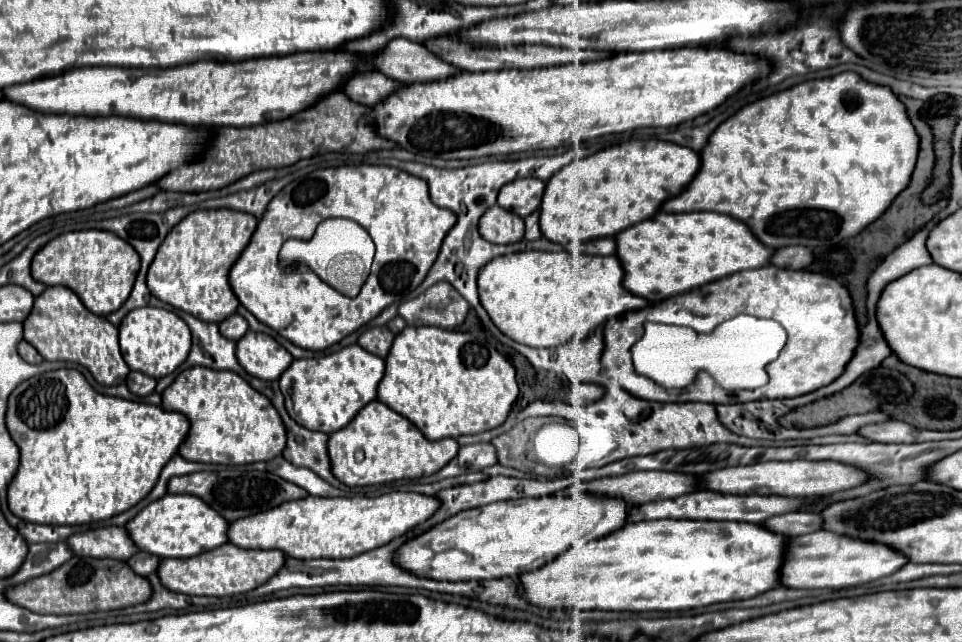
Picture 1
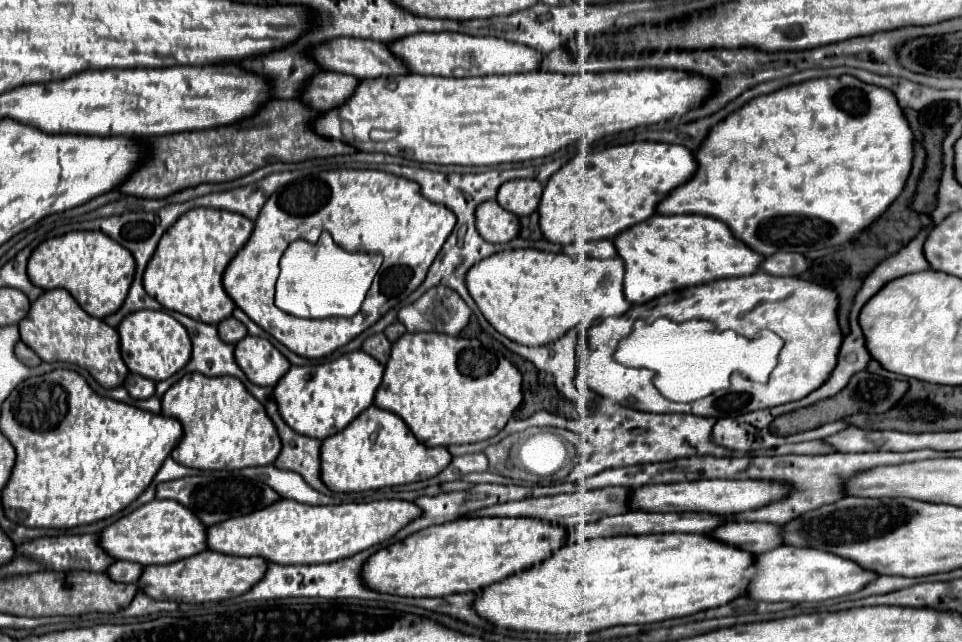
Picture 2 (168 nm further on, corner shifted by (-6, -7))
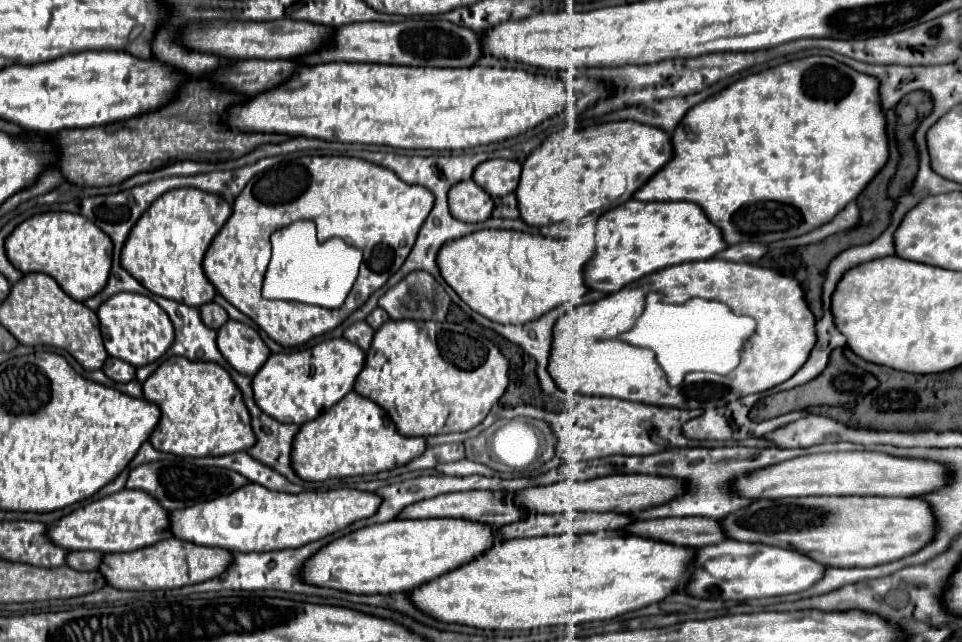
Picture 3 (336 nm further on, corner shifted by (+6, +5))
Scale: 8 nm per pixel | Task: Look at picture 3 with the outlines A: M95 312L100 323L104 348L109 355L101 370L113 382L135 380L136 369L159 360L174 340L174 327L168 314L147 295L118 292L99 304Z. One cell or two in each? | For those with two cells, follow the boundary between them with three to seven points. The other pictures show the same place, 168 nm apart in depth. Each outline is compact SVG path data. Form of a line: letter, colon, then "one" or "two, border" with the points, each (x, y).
A: two, border (109, 357), (113, 356), (124, 359), (136, 368)

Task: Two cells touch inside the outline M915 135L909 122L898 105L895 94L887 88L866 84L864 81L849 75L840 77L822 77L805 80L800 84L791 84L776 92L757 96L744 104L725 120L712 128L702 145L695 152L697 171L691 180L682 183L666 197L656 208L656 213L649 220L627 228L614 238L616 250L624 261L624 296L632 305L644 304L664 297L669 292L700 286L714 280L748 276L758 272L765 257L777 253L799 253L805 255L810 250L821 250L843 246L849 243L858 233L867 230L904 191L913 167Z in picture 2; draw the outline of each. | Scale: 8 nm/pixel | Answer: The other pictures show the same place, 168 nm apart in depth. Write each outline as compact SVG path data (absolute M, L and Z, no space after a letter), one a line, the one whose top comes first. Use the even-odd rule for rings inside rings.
M849 75L805 80L800 84L796 83L780 88L776 92L757 96L729 114L725 120L716 124L695 152L698 169L691 180L674 189L671 195L659 204L656 213L663 215L698 214L721 220L732 230L732 235L745 242L753 252L757 252L757 255L763 257L770 257L777 253L805 255L810 250L835 248L846 245L858 233L867 230L902 194L913 167L914 149L915 135L892 91L880 86L866 84L864 81Z
M655 213L649 220L618 234L614 244L625 265L624 296L632 305L651 302L669 292L714 280L754 274L765 260L732 235L724 222L698 214Z

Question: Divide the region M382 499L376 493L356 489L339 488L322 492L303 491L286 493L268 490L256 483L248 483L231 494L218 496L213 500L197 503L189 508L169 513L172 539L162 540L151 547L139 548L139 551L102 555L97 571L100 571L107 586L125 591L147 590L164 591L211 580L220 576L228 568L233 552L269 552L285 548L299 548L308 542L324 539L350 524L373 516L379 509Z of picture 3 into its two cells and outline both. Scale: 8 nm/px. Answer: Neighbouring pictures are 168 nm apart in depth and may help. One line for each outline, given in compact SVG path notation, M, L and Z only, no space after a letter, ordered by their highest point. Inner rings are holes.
M248 483L231 494L218 496L213 500L197 503L189 508L169 513L173 538L192 542L199 546L220 547L229 552L269 552L285 548L299 548L308 542L324 539L350 524L373 516L379 509L382 499L376 493L356 489L339 488L322 492L303 491L286 493L268 490L256 483Z
M179 538L162 540L139 551L102 555L97 571L107 586L125 591L164 591L211 580L220 576L232 560L231 552L220 547L199 546Z

